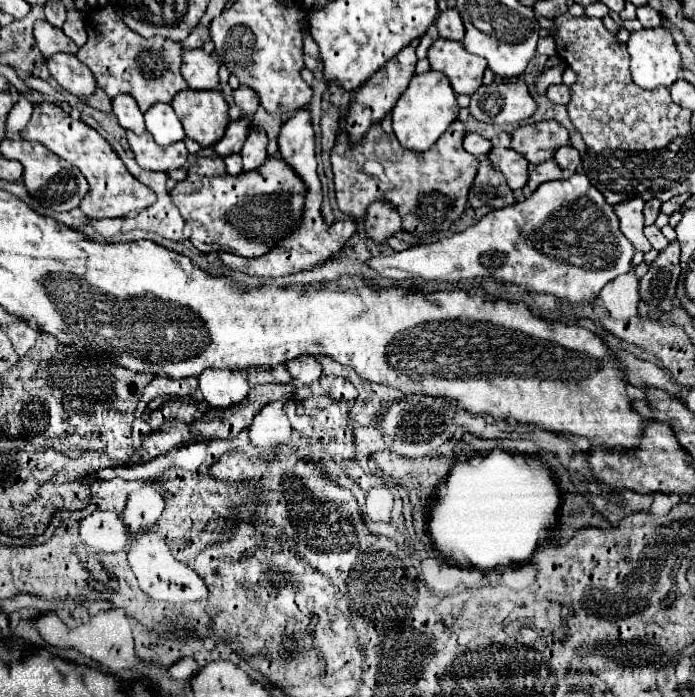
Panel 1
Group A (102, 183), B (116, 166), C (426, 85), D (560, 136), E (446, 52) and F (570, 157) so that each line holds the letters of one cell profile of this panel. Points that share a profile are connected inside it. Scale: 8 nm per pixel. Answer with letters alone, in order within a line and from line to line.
A B
C
D
E
F

